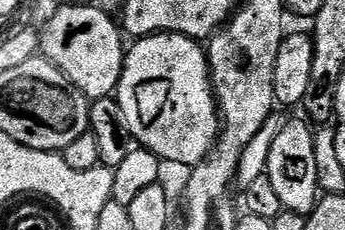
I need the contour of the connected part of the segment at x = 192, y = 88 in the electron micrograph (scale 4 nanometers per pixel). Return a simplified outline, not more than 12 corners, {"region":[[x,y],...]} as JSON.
{"region":[[148,35],[122,60],[128,129],[193,168],[220,134],[199,40]]}

